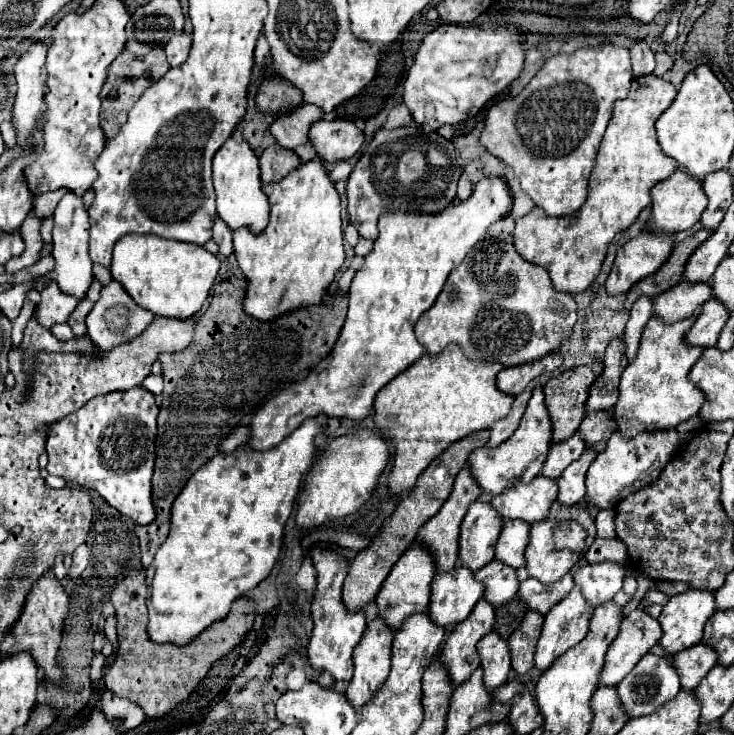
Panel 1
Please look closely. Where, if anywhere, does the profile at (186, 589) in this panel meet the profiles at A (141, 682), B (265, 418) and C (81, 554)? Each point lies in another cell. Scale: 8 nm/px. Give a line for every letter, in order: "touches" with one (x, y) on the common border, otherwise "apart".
A: touches (193, 637)
B: touches (289, 433)
C: apart

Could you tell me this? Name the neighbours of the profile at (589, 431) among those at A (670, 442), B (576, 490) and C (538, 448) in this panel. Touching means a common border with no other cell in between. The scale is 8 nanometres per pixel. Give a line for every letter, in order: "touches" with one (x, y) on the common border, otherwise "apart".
A: touches (606, 443)
B: touches (592, 449)
C: apart

